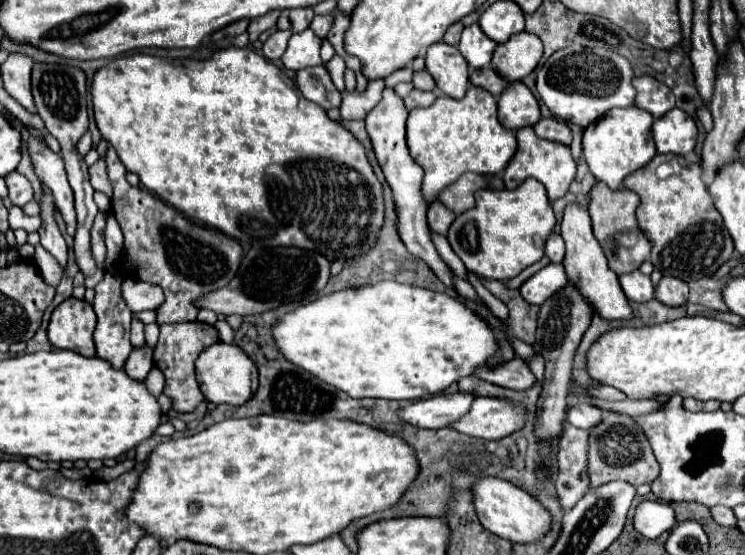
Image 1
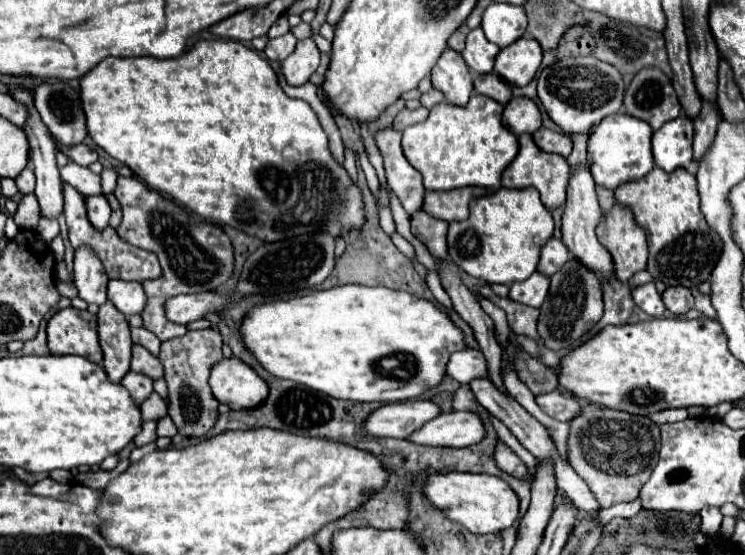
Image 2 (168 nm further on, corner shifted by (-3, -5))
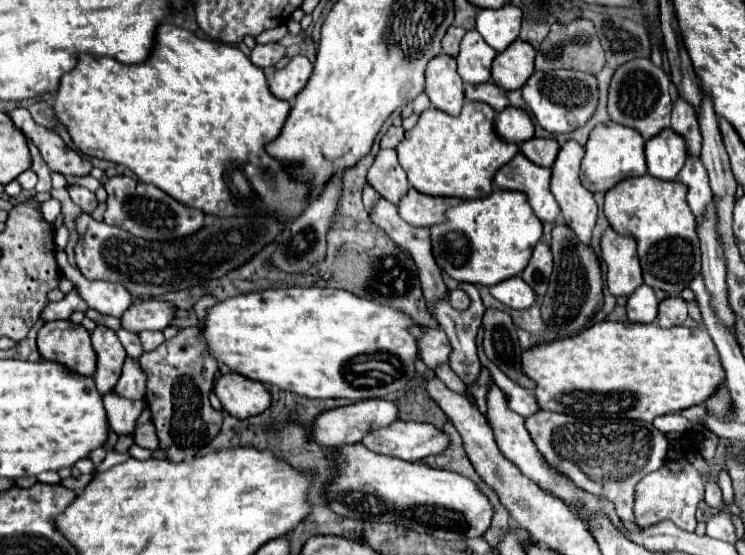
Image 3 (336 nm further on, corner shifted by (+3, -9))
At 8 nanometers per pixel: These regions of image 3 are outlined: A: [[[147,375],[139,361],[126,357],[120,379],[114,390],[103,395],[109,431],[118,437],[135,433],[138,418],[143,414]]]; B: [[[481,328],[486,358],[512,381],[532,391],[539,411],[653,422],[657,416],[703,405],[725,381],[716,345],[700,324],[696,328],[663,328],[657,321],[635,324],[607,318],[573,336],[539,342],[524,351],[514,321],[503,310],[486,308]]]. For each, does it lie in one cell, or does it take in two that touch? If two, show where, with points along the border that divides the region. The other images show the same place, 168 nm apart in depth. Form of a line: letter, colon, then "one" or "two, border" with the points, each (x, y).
A: two, border (113, 390), (116, 394), (128, 399), (140, 399), (142, 401)
B: two, border (522, 350), (520, 354), (520, 369), (532, 382), (532, 390)

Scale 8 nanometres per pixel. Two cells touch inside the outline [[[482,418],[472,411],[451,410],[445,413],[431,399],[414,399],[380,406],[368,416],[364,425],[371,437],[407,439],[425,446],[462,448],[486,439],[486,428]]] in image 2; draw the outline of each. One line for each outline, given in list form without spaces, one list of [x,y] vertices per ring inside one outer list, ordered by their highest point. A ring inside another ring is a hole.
[[[414,399],[380,406],[364,423],[371,437],[408,439],[426,422],[443,414],[431,399]]]
[[[472,411],[443,412],[413,432],[407,440],[425,446],[462,448],[486,439],[486,428],[478,413]]]

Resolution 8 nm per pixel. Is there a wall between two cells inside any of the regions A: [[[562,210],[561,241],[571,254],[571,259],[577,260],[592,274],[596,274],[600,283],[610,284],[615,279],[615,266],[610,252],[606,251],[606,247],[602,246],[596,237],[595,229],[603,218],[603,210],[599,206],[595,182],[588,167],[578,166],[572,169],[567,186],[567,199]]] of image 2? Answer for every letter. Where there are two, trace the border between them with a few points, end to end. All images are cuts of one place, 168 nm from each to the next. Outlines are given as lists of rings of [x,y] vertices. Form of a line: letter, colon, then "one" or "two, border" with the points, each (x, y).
A: one

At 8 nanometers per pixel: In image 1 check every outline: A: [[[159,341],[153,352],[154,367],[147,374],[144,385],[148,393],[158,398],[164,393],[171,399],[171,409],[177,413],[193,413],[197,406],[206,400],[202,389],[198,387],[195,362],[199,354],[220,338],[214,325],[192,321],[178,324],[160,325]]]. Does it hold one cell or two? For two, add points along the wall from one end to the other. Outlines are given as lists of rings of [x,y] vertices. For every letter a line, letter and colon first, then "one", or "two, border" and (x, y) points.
A: two, border (154, 366), (162, 372), (164, 377), (163, 392)

